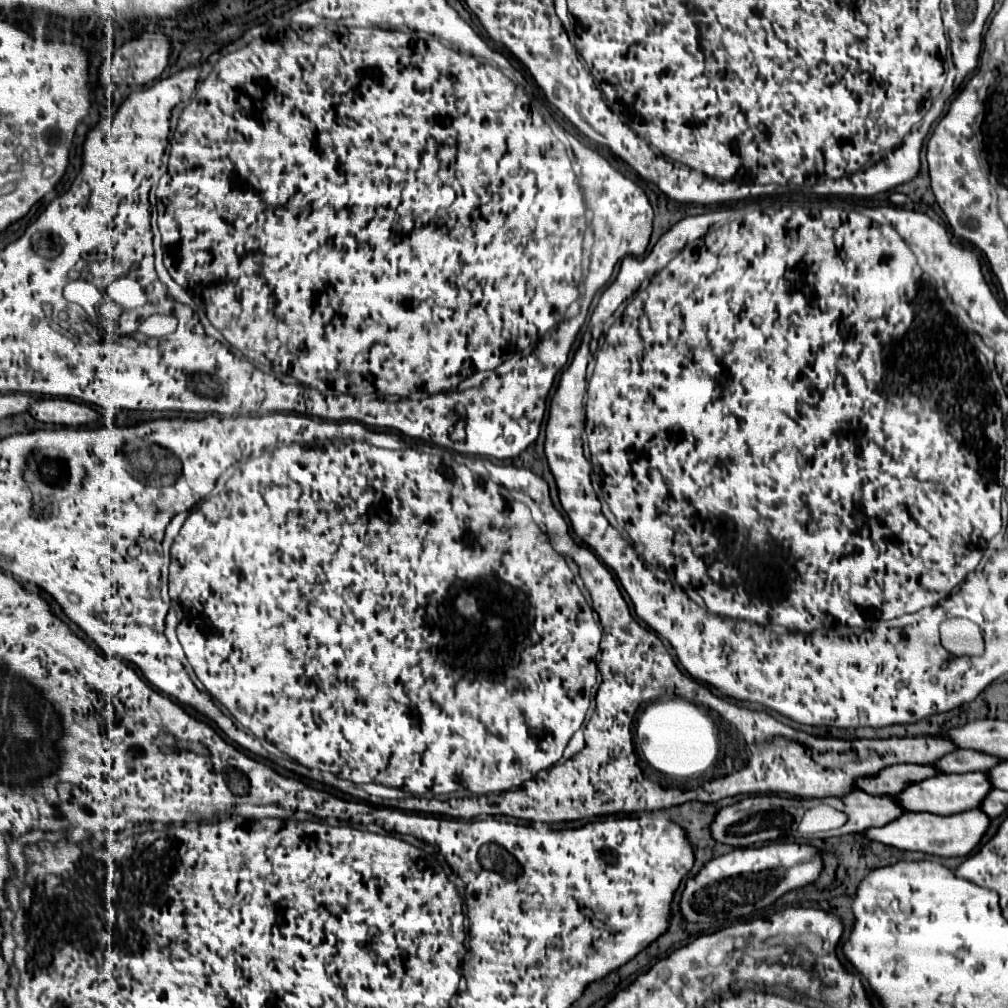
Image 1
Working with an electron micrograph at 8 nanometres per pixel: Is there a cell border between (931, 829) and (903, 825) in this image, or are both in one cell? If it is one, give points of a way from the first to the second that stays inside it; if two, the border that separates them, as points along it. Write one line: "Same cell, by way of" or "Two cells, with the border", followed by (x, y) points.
Same cell, by way of (917, 822)

